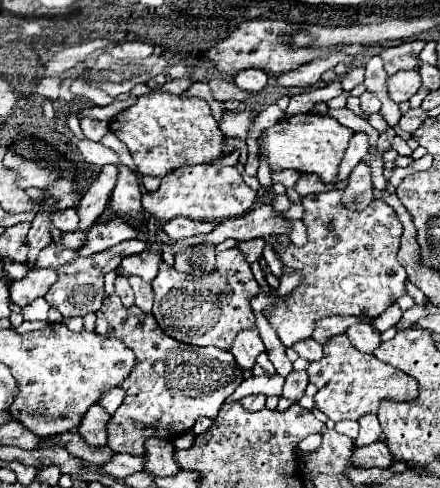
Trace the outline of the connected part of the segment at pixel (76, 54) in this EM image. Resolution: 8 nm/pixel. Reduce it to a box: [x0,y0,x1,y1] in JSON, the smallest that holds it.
[44,39,112,77]

